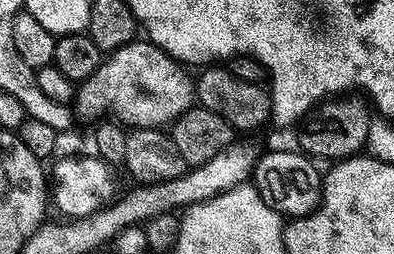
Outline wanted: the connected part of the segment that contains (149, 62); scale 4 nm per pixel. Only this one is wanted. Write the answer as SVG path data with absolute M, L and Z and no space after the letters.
M134 40L128 42L123 48L112 51L102 61L101 67L85 82L80 83L75 99L75 110L78 115L85 118L100 119L110 110L114 119L120 120L126 127L143 129L169 128L173 121L183 112L187 112L195 105L197 88L194 75L182 63L167 52L159 49L154 42L148 40Z

